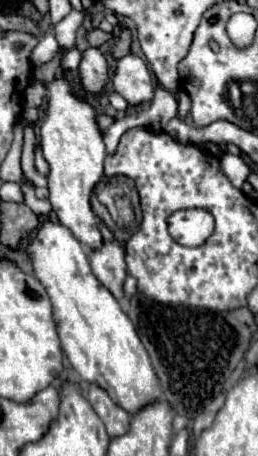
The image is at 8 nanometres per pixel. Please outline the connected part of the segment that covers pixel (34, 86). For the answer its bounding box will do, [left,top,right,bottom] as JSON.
[23,80,47,108]

